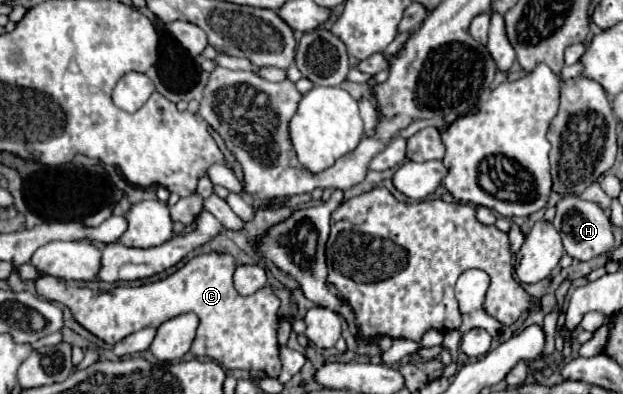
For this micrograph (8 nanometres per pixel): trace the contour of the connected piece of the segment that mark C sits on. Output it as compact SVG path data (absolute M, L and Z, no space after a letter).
M212 252L188 260L178 272L168 278L144 286L116 286L112 292L94 292L90 288L68 286L48 274L34 280L34 286L42 298L64 304L82 328L110 346L120 342L124 336L138 332L140 328L156 328L168 318L184 312L194 312L200 320L196 328L198 336L190 348L194 356L210 356L228 370L256 370L276 378L280 374L276 340L280 300L270 286L264 286L250 296L240 296L232 282L234 266L236 264L230 254Z

